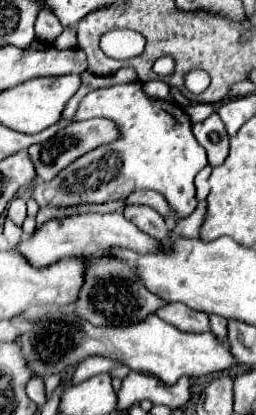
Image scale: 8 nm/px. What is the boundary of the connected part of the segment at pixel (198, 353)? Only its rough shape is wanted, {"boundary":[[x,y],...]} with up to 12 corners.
{"boundary":[[44,314],[16,340],[32,376],[104,356],[166,384],[234,364],[156,314],[94,326]]}

